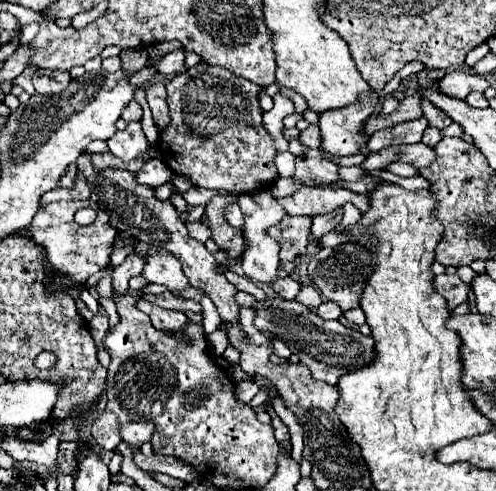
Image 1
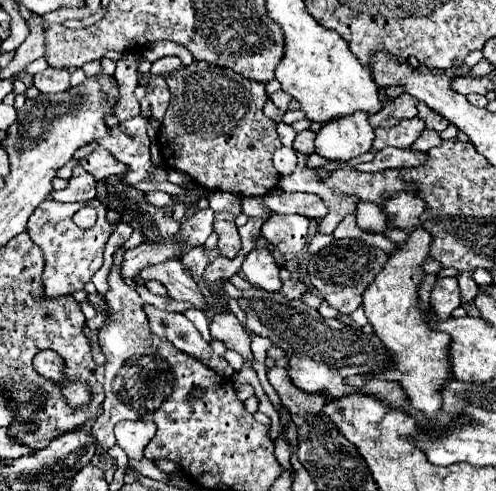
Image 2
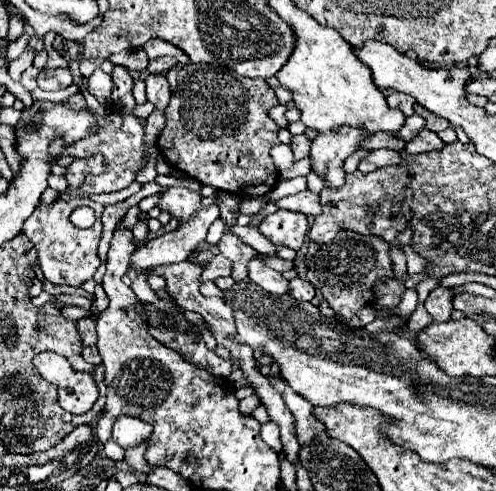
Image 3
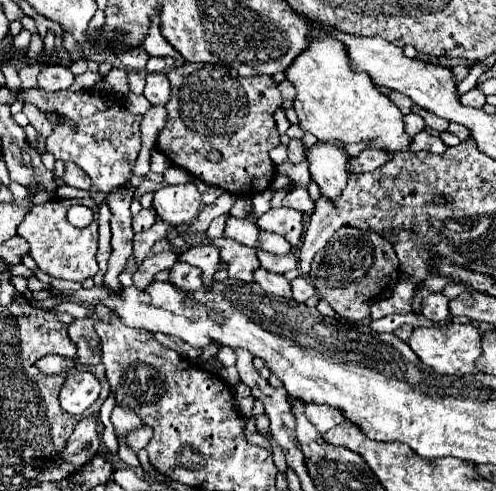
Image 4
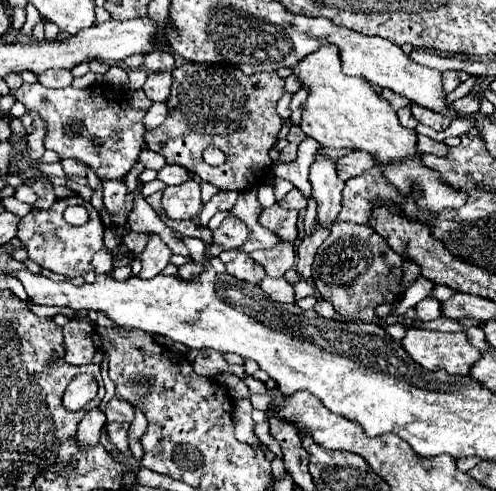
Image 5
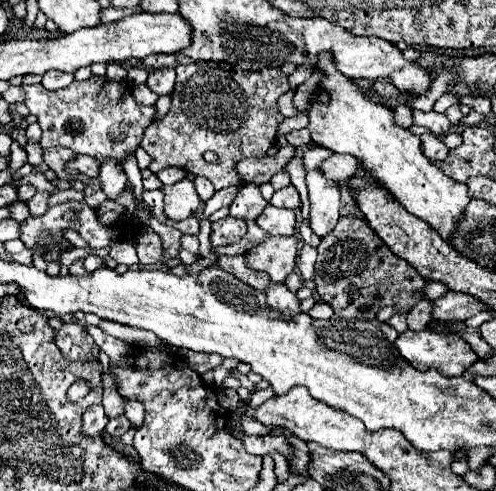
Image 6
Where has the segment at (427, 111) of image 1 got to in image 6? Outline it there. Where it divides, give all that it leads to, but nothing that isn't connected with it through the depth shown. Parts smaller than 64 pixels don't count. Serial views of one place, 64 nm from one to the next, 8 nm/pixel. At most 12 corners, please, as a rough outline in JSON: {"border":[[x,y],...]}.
{"border":[[414,112],[414,124],[434,136],[450,132],[448,118],[436,112]]}

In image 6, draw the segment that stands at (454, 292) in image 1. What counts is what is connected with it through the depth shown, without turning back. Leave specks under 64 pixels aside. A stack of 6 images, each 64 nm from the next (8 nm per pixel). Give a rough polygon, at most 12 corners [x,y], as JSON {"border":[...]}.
{"border":[[422,298],[408,312],[408,328],[420,332],[432,320],[428,316],[430,300]]}

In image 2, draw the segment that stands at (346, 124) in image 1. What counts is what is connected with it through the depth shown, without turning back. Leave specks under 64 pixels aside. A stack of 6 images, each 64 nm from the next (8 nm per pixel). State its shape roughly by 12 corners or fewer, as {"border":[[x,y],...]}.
{"border":[[364,112],[324,124],[314,152],[350,160],[372,148]]}

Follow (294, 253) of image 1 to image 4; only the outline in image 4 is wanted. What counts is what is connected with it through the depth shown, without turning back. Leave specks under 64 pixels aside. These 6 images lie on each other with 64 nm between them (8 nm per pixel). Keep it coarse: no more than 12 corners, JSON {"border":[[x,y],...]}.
{"border":[[270,208],[258,218],[258,228],[300,244],[302,214]]}

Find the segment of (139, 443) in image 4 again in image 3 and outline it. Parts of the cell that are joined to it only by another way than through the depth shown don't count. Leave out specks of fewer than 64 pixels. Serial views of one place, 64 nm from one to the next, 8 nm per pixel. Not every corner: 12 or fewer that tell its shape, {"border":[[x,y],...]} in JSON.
{"border":[[149,439],[125,451],[129,466],[144,474],[153,467],[144,457]]}

